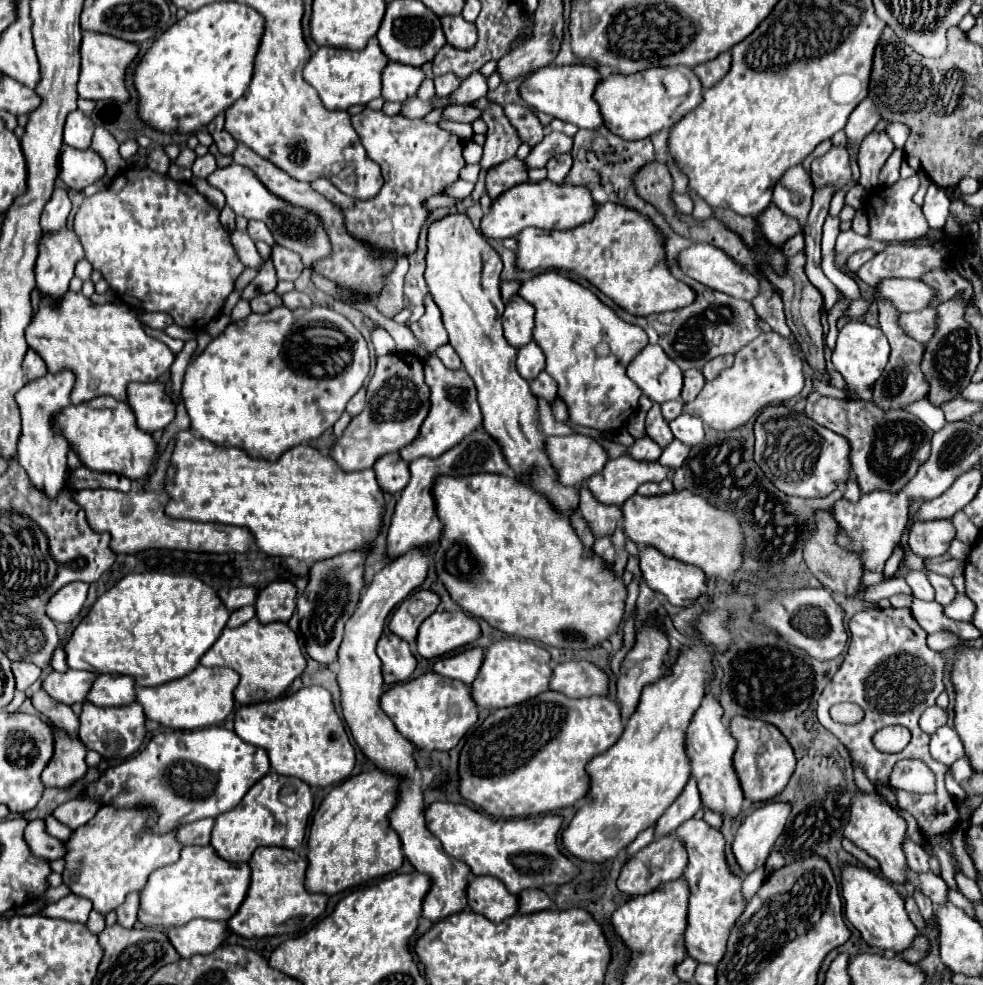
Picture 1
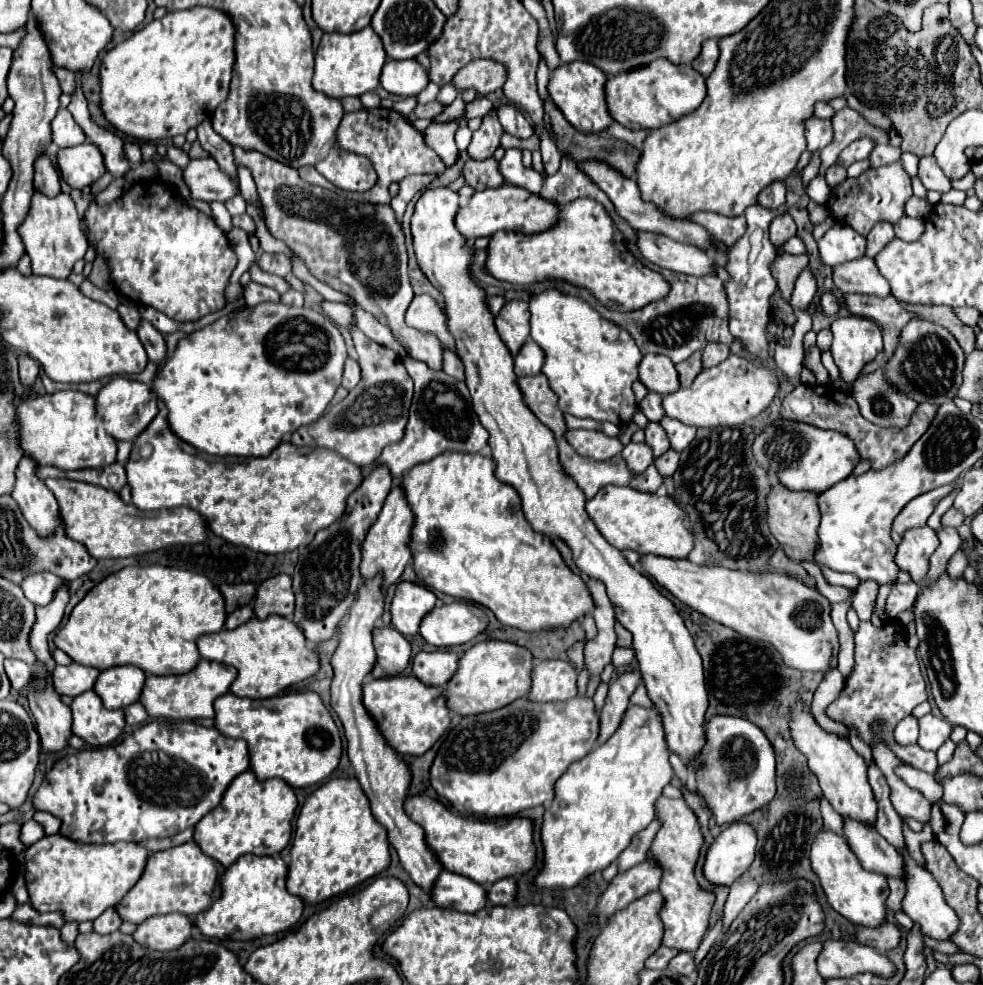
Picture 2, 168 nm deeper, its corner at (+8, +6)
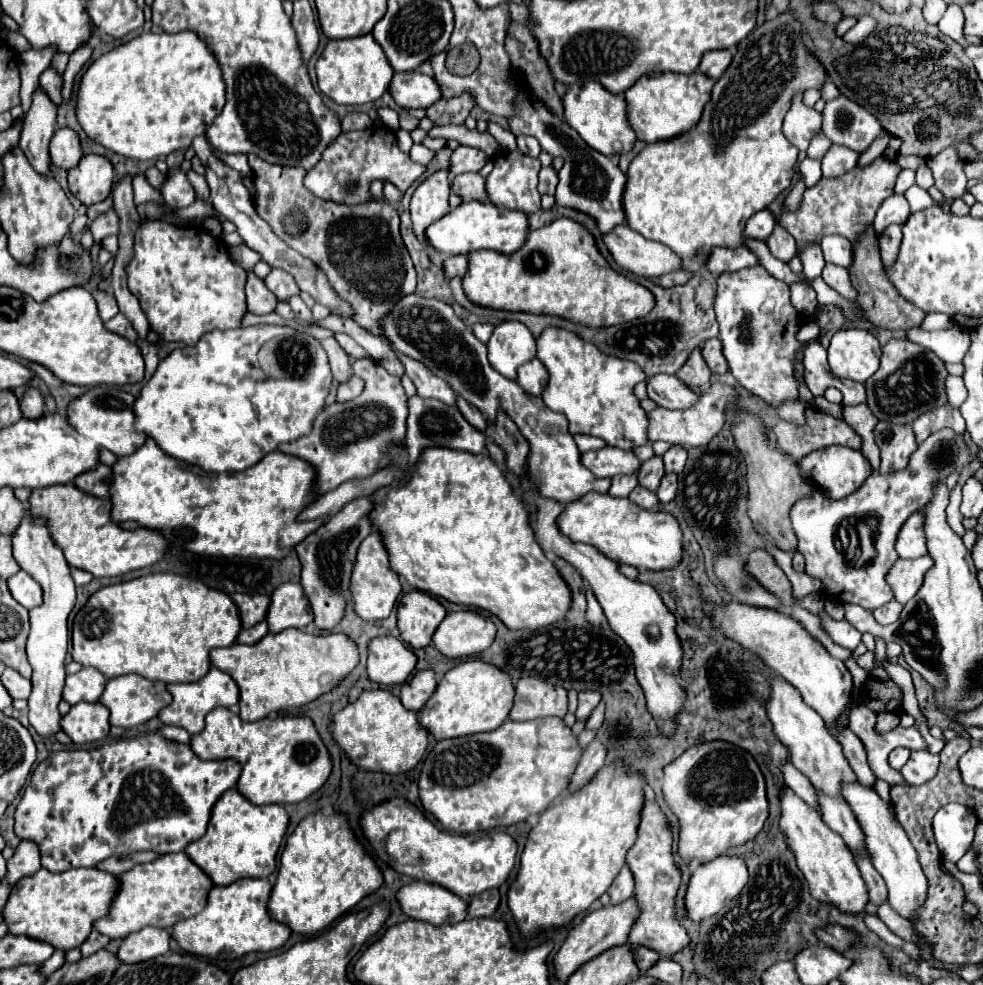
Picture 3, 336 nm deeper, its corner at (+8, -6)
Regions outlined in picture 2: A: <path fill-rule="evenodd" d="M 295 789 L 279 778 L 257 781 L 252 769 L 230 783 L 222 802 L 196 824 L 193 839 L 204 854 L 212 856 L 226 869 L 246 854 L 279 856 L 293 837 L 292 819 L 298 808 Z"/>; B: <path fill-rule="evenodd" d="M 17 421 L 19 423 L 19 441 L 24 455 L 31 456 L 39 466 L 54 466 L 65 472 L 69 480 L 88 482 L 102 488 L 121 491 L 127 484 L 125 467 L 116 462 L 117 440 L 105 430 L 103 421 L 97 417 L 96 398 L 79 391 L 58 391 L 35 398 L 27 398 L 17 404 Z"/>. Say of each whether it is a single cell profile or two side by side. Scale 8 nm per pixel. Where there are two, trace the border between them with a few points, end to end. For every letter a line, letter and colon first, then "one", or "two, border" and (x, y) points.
A: one
B: two, border (115, 462), (98, 468), (71, 469), (65, 472)

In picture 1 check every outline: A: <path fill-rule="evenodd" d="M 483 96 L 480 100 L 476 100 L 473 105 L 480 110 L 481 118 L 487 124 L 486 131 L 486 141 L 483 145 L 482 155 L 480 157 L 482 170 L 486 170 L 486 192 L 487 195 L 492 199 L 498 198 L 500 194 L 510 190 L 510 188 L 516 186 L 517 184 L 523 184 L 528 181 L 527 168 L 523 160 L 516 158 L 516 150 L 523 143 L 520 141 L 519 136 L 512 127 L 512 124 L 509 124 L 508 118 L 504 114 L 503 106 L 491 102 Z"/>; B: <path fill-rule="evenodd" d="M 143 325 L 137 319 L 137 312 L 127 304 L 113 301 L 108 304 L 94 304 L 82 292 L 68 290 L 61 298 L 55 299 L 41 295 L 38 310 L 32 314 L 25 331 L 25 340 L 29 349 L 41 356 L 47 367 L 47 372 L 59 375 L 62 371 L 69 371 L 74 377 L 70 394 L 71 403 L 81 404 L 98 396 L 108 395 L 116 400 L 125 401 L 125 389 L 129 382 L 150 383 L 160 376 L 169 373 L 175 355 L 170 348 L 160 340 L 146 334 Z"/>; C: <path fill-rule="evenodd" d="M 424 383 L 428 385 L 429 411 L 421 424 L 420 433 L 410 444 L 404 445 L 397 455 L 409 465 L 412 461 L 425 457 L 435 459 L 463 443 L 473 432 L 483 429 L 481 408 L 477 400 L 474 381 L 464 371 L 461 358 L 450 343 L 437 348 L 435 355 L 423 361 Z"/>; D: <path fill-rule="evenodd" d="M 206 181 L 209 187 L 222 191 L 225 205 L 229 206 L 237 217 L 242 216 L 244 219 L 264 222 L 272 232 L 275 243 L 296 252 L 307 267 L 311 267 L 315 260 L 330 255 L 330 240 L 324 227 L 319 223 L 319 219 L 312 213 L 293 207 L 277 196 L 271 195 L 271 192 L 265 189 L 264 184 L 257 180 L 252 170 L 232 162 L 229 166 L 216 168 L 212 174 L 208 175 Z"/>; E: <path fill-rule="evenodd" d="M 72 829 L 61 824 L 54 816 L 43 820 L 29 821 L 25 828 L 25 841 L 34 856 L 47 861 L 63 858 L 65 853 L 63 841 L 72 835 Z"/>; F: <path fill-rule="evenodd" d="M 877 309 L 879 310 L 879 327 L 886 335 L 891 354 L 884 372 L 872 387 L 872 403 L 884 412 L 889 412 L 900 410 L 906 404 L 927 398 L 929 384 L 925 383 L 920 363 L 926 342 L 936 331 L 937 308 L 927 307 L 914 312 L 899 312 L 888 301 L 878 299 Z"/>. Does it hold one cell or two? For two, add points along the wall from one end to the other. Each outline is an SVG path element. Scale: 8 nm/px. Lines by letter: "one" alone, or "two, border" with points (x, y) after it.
A: two, border (514, 157), (509, 157), (486, 170)
B: one
C: two, border (434, 355), (446, 367), (462, 368)
D: one
E: two, border (43, 820), (42, 823), (45, 830), (62, 841)
F: two, border (899, 312), (896, 315), (896, 324), (900, 329), (910, 338), (925, 344)

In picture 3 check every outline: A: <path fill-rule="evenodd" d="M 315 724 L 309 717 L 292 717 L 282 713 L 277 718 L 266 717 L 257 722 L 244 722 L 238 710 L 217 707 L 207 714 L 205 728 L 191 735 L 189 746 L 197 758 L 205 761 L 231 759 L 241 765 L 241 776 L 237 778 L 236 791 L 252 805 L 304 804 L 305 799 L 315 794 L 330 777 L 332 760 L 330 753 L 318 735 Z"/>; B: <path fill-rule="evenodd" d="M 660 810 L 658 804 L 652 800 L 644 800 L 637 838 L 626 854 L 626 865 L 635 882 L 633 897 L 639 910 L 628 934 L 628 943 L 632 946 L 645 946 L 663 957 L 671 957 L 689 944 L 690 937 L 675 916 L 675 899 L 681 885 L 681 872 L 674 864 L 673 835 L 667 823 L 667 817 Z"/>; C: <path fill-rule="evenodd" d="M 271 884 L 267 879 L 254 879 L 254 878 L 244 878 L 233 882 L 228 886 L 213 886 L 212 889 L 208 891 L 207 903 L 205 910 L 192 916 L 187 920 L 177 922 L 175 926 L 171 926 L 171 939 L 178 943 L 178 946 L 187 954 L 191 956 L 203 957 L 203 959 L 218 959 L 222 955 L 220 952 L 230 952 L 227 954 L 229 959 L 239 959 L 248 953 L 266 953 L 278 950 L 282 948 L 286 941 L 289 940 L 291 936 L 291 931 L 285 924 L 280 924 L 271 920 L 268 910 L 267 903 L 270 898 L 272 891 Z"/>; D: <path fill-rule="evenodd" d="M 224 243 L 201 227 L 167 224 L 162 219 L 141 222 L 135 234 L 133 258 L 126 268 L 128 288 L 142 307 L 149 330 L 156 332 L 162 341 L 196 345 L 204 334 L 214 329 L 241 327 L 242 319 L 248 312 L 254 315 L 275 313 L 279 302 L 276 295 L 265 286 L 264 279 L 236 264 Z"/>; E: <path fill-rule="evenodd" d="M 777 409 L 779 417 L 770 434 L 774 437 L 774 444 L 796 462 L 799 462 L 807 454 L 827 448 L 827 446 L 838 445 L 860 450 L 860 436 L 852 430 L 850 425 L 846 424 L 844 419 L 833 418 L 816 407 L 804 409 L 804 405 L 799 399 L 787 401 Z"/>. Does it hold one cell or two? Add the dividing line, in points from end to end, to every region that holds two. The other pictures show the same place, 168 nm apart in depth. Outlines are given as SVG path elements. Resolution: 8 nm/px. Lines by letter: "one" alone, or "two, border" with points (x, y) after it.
A: one
B: one
C: one
D: two, border (247, 271), (244, 295), (248, 311)
E: two, border (805, 409), (803, 425), (799, 426), (791, 422), (778, 420)

